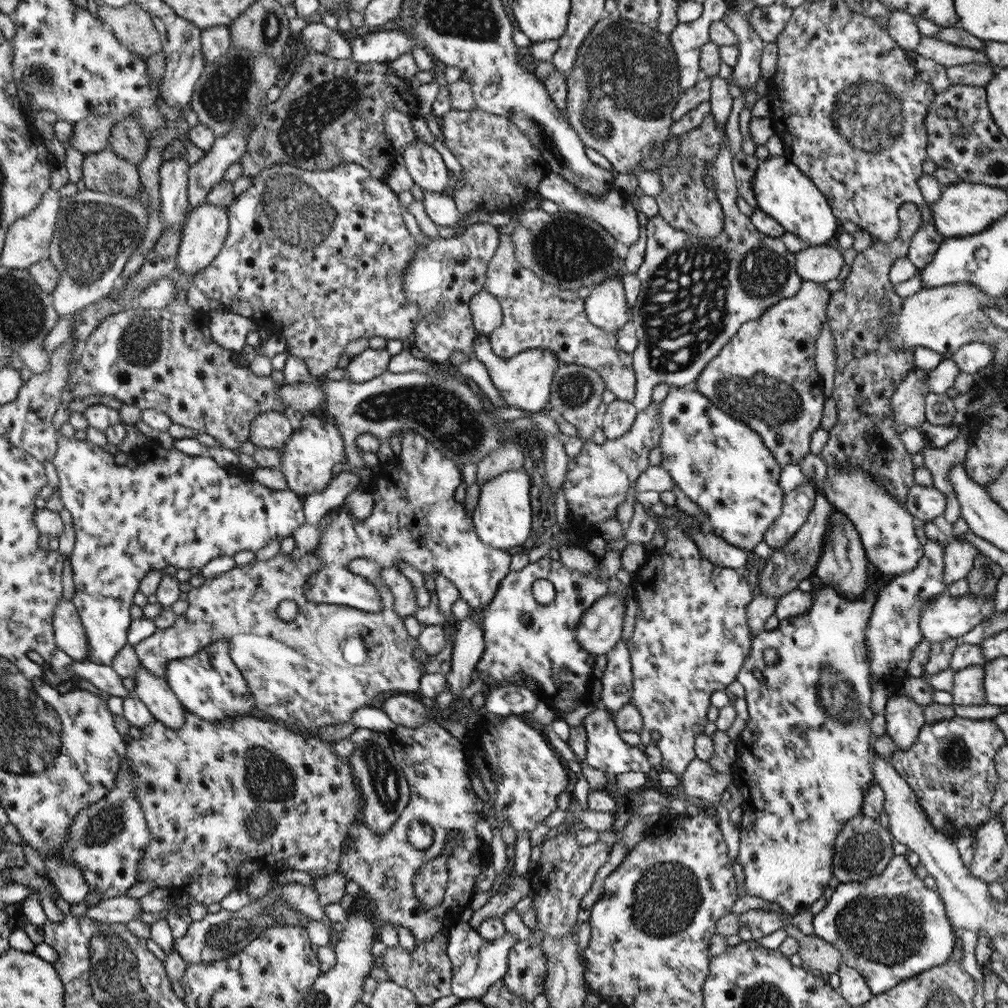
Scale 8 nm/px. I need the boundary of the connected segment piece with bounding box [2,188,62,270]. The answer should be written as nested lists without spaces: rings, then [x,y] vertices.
[[[49,188],[48,192],[44,192],[39,206],[30,215],[19,218],[14,224],[11,224],[7,230],[6,243],[3,246],[2,266],[4,268],[23,270],[42,260],[49,259],[50,241],[56,230],[61,201],[60,193]]]

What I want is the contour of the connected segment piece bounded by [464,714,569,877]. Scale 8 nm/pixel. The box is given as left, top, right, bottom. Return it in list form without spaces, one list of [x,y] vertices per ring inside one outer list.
[[[512,714],[505,716],[503,722],[493,724],[482,718],[475,729],[467,729],[468,743],[464,744],[466,749],[467,763],[472,772],[476,772],[486,792],[490,795],[493,808],[496,812],[496,820],[501,829],[502,822],[509,822],[515,830],[517,840],[515,844],[514,872],[512,876],[522,877],[529,874],[529,864],[532,857],[530,846],[530,832],[542,823],[552,812],[558,809],[557,798],[560,793],[565,792],[569,784],[569,774],[562,766],[558,754],[546,740],[544,735],[531,728],[524,720],[524,715]]]

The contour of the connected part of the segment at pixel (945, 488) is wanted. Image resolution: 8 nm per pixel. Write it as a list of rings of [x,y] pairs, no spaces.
[[[957,425],[959,434],[943,448],[924,447],[921,453],[924,456],[924,464],[932,474],[933,487],[944,493],[946,506],[944,520],[948,524],[952,524],[952,532],[954,532],[954,524],[961,517],[961,506],[954,486],[948,475],[950,469],[956,465],[963,464],[965,455],[969,449],[970,439],[968,438],[969,429],[964,425]]]

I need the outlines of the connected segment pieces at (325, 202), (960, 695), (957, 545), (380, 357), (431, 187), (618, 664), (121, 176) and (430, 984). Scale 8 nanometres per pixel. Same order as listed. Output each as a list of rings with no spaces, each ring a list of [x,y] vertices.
[[[342,163],[333,169],[303,169],[292,164],[275,164],[261,170],[252,177],[252,184],[243,191],[228,206],[230,213],[230,234],[223,245],[223,250],[210,267],[194,276],[193,286],[196,286],[204,296],[219,301],[224,308],[232,313],[247,317],[255,322],[257,330],[284,336],[288,346],[287,352],[305,362],[312,377],[325,378],[326,372],[338,366],[344,348],[354,338],[372,338],[383,336],[388,339],[406,339],[415,332],[419,323],[419,309],[408,300],[403,290],[404,276],[416,255],[416,242],[410,236],[404,220],[402,220],[401,206],[393,190],[390,190],[382,178],[372,176],[363,165]]]
[[[974,665],[956,671],[953,680],[953,704],[978,704],[984,706],[987,703],[984,688],[985,668]]]
[[[959,540],[946,546],[944,570],[947,586],[950,586],[957,580],[966,578],[979,554],[978,548],[970,541]]]
[[[368,347],[362,353],[350,359],[345,368],[345,381],[360,384],[376,378],[387,370],[391,357],[386,349]]]
[[[415,140],[398,152],[403,158],[406,170],[426,192],[444,192],[448,184],[448,170],[442,162],[442,156],[430,148],[427,143]]]
[[[622,640],[607,654],[607,664],[602,676],[601,702],[608,710],[619,711],[631,702],[633,672],[631,656],[626,641]]]
[[[108,146],[84,156],[82,180],[86,188],[93,191],[103,191],[103,193],[120,191],[136,194],[140,188],[140,178],[138,178],[136,167]]]
[[[448,929],[427,941],[418,941],[414,950],[408,950],[401,945],[388,947],[381,966],[388,972],[390,979],[411,990],[421,1006],[432,1006],[438,998],[450,996],[451,980],[454,974],[453,964],[447,955]]]

